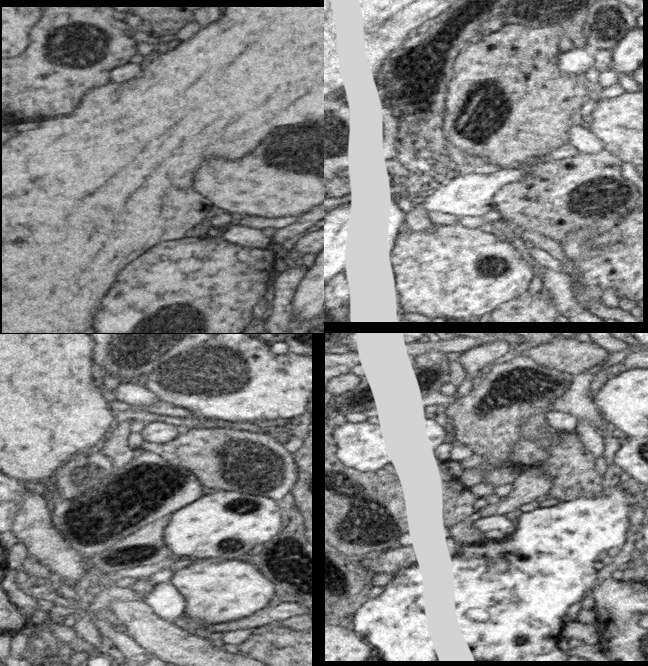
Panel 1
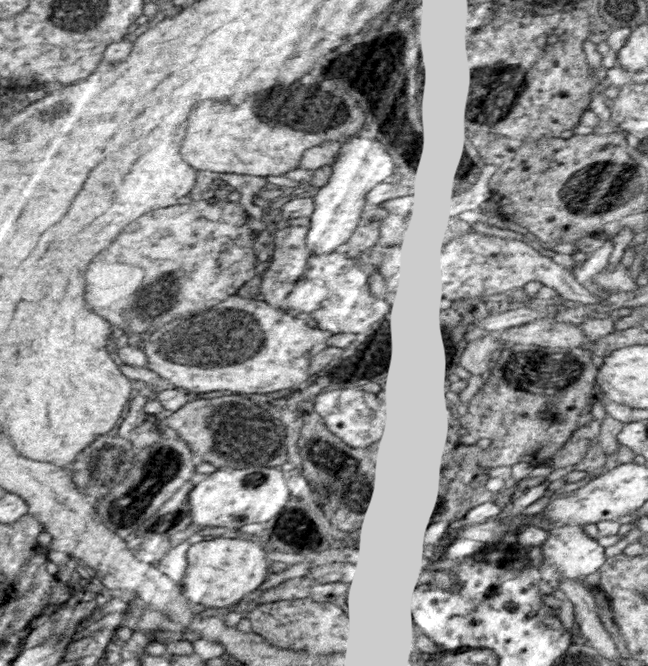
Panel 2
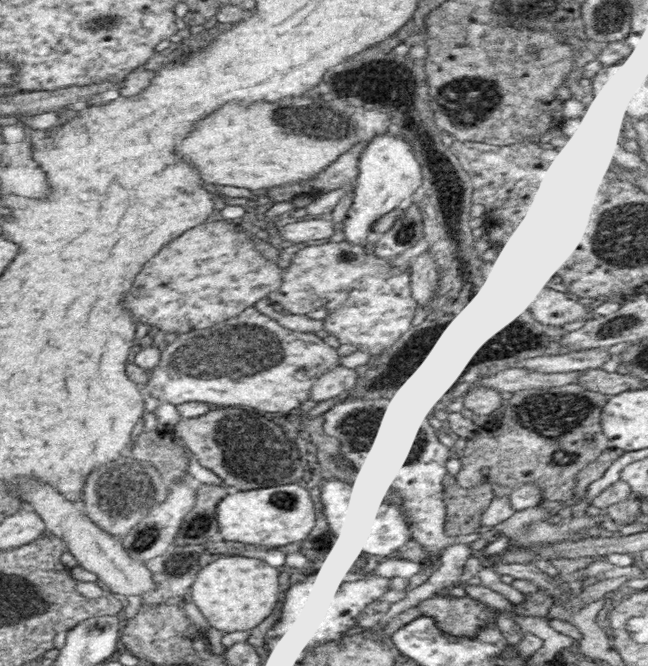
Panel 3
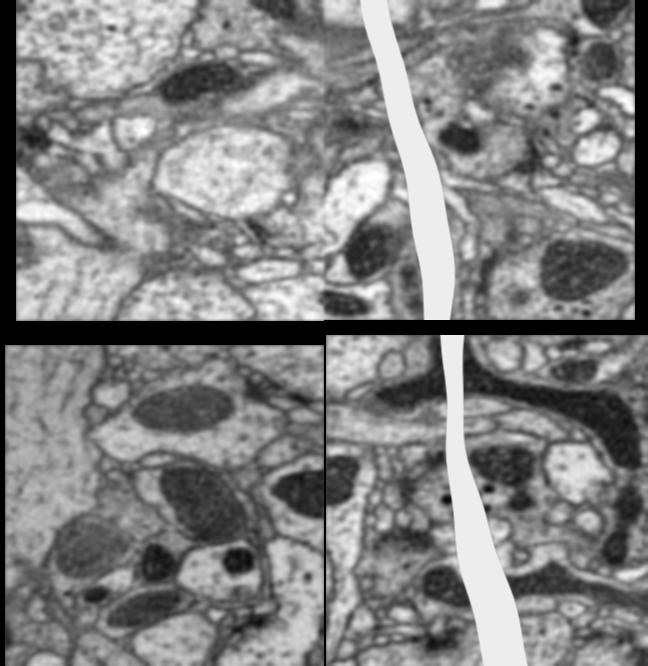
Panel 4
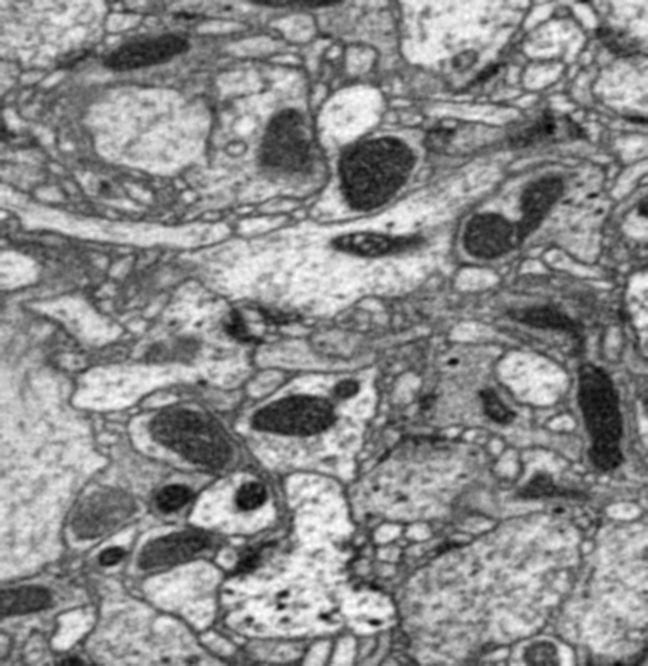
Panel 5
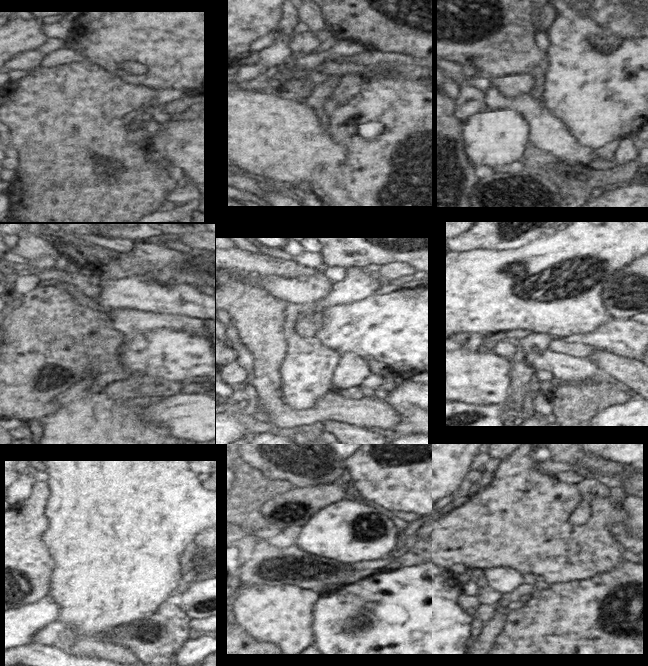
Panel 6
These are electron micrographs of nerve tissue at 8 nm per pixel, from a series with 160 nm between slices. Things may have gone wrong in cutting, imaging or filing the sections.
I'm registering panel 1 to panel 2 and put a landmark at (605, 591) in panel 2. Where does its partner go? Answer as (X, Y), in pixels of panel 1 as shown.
(602, 611)

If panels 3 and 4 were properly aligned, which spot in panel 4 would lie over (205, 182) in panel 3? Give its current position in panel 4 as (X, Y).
(197, 211)

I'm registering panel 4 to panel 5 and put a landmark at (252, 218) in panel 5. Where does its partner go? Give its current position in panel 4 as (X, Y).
(288, 264)

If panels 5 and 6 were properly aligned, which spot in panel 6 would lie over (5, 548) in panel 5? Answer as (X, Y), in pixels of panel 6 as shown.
(109, 582)

